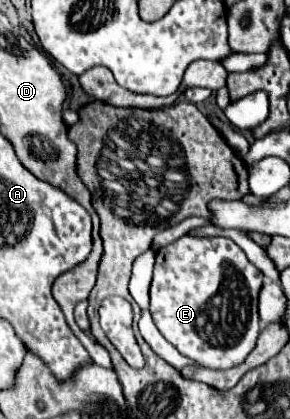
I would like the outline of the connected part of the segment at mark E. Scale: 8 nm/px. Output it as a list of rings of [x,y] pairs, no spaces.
[[[184,235],[156,253],[154,279],[150,285],[150,313],[158,331],[162,331],[166,341],[170,341],[184,357],[210,369],[232,367],[244,361],[260,335],[258,291],[262,281],[264,275],[248,263],[248,257],[232,239]]]

